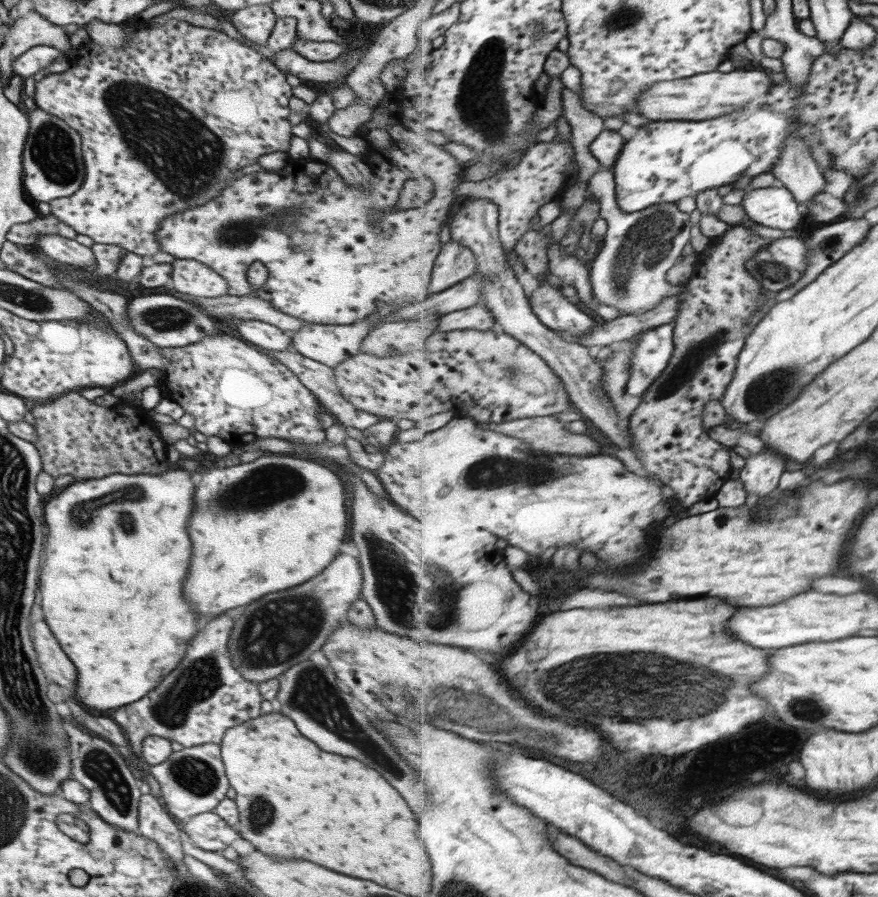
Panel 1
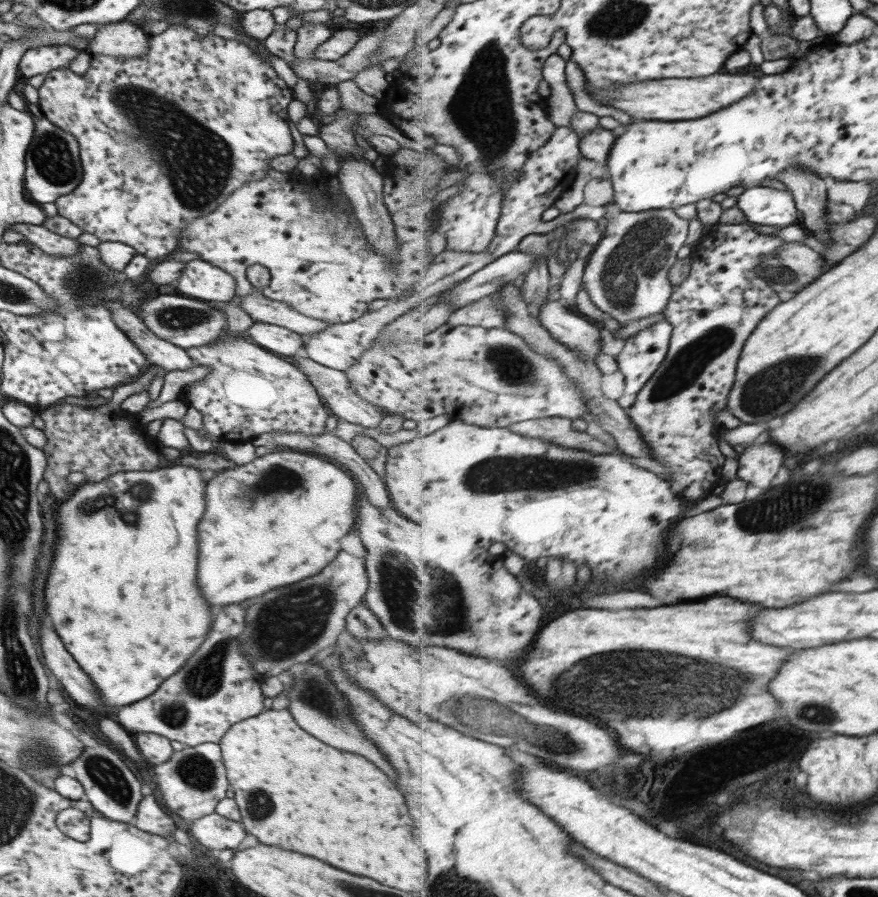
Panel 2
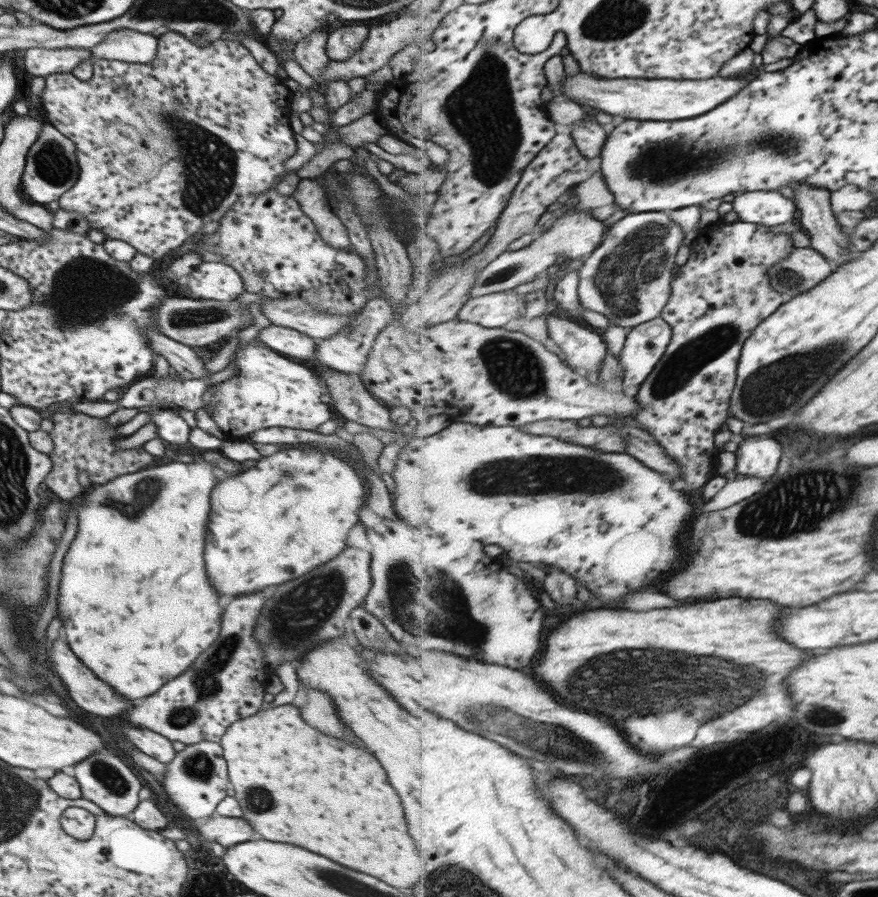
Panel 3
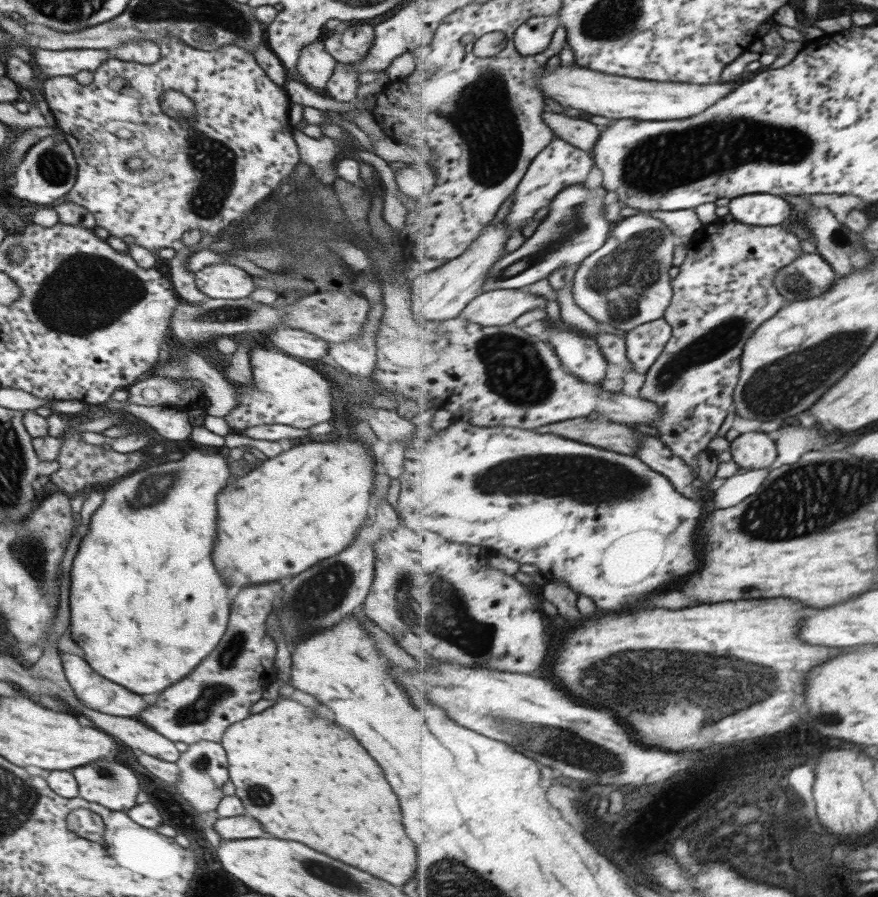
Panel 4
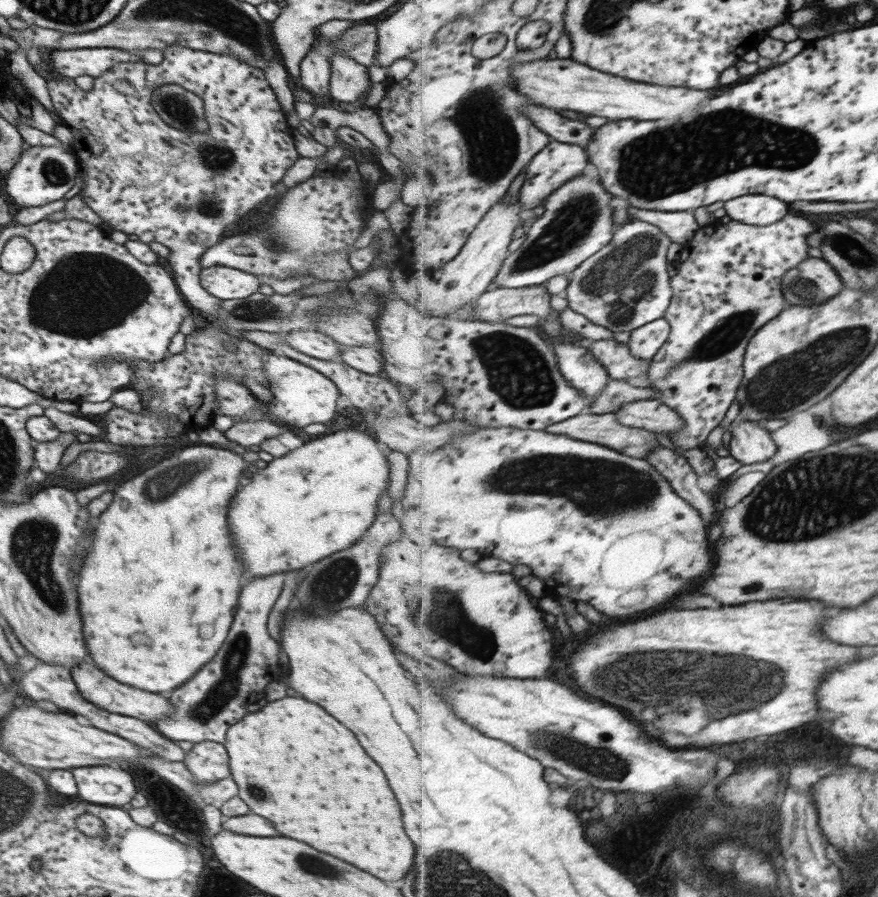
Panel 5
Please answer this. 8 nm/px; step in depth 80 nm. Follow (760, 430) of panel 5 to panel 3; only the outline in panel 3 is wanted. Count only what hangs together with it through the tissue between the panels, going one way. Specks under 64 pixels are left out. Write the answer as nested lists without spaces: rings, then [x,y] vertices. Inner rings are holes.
[[[772,435],[744,437],[739,441],[736,455],[736,473],[763,477],[766,482],[781,464],[781,440]]]

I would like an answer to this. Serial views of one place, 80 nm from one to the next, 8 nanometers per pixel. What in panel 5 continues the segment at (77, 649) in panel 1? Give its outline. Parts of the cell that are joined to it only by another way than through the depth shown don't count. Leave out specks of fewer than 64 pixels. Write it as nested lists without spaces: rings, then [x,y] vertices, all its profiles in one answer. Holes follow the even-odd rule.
[[[194,445],[185,447],[178,454],[163,459],[154,466],[145,469],[141,474],[121,483],[112,491],[112,499],[109,506],[99,515],[92,527],[92,541],[87,549],[87,556],[83,560],[79,582],[77,582],[77,594],[79,594],[79,612],[83,620],[83,632],[85,632],[85,646],[97,664],[99,670],[113,676],[113,680],[121,684],[129,684],[147,692],[168,694],[181,686],[185,680],[189,680],[203,664],[207,664],[219,646],[224,642],[229,630],[233,613],[237,606],[240,592],[239,578],[243,574],[244,566],[239,560],[233,546],[231,536],[227,528],[227,508],[231,496],[235,494],[239,486],[241,472],[245,470],[247,462],[241,456],[223,450],[214,445]]]

